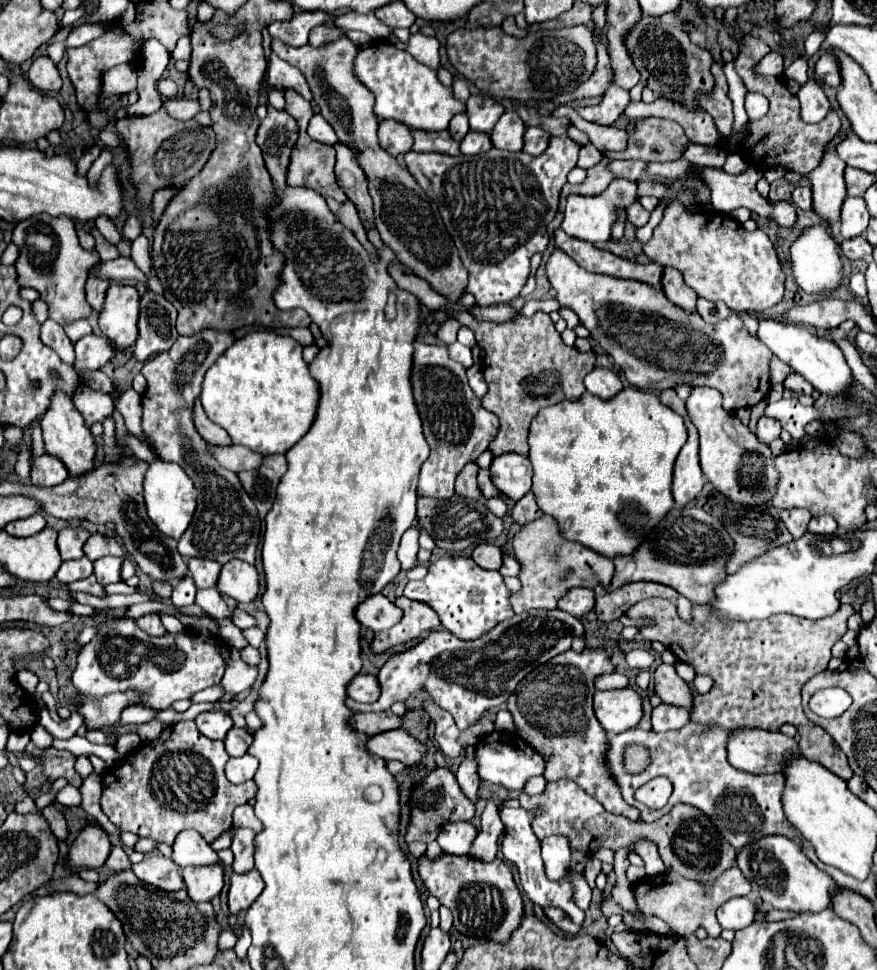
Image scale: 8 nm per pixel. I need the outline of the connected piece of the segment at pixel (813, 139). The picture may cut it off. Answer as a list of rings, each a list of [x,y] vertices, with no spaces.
[[[748,35],[746,37],[746,53],[744,53],[744,70],[743,46],[740,49],[740,53],[735,59],[736,72],[749,91],[758,92],[770,101],[770,109],[768,109],[768,115],[764,115],[762,119],[748,121],[744,125],[744,129],[738,135],[736,153],[742,155],[748,165],[758,167],[762,173],[766,173],[772,167],[784,167],[784,169],[796,171],[796,173],[810,173],[814,167],[818,167],[826,143],[837,134],[841,127],[838,114],[830,109],[821,122],[804,123],[799,115],[799,100],[796,95],[792,95],[788,91],[788,85],[782,83],[782,77],[762,77],[762,75],[754,73],[758,59],[762,59],[770,51],[770,47],[762,39]]]

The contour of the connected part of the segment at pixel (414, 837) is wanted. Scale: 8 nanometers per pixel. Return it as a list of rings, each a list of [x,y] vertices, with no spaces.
[[[434,767],[428,775],[424,775],[424,779],[410,789],[408,805],[410,805],[410,821],[404,835],[406,843],[412,841],[430,843],[438,837],[442,823],[466,821],[466,797],[460,791],[454,773],[448,767]]]

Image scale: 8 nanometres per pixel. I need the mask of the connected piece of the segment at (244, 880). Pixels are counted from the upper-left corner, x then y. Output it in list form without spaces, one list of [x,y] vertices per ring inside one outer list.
[[[256,869],[248,873],[232,873],[230,891],[228,891],[230,913],[246,911],[262,893],[262,889],[264,889],[264,881]]]

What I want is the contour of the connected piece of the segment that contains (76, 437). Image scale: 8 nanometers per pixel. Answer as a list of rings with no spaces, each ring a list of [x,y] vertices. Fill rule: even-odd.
[[[54,391],[54,399],[50,399],[50,407],[42,415],[40,425],[42,425],[46,453],[64,461],[72,477],[84,475],[86,471],[90,471],[94,467],[94,453],[96,453],[94,437],[92,437],[90,429],[86,429],[84,419],[82,419],[80,411],[74,407],[70,395],[62,395],[62,391]]]

